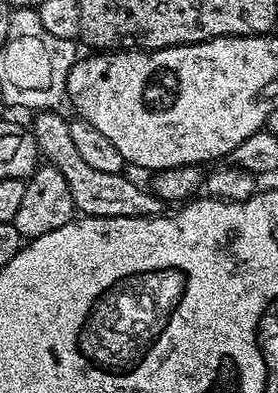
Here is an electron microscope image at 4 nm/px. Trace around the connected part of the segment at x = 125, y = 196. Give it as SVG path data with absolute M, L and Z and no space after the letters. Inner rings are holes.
M41 110L31 125L34 138L37 139L37 150L45 156L52 167L67 178L67 186L71 186L73 207L78 213L86 216L102 216L103 218L143 218L144 216L160 216L163 212L162 201L153 195L152 191L140 188L133 180L128 180L125 174L112 176L103 174L103 170L94 170L87 166L83 158L79 158L79 150L75 150L75 142L71 142L69 123L66 117L60 116L57 110Z

